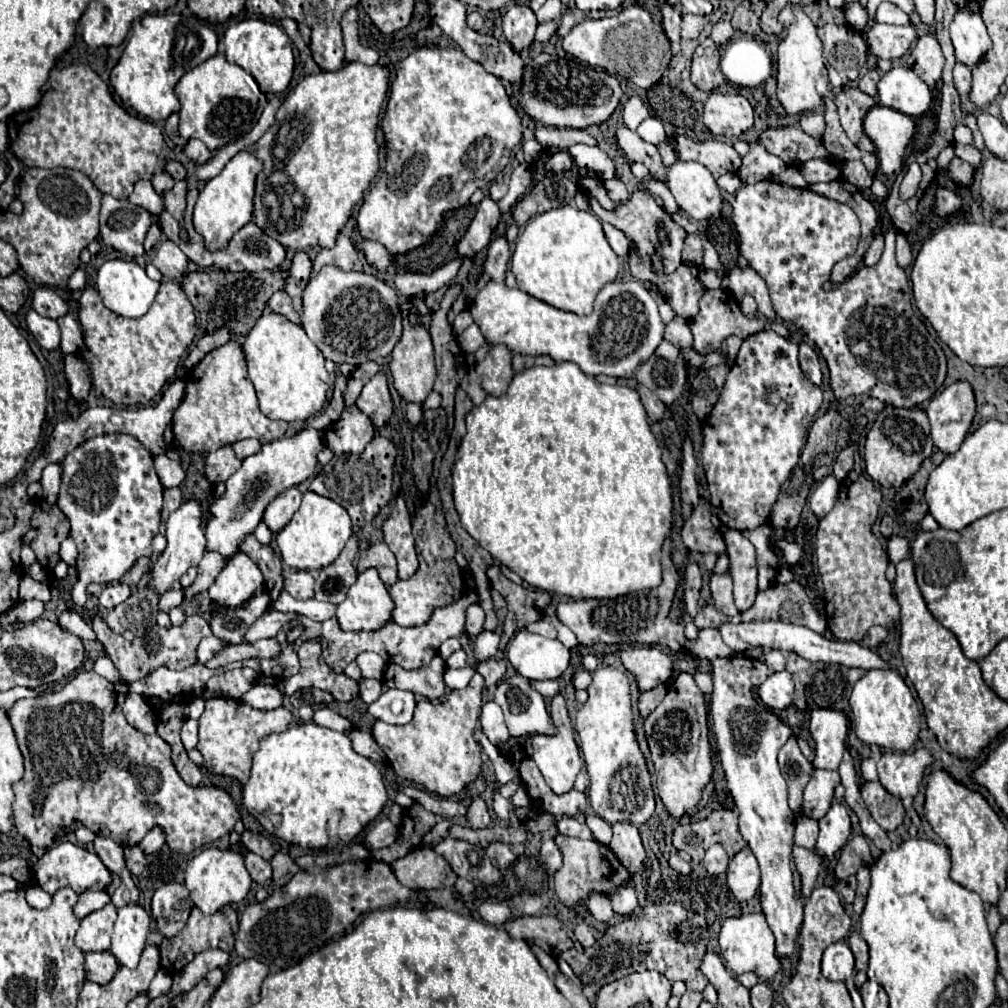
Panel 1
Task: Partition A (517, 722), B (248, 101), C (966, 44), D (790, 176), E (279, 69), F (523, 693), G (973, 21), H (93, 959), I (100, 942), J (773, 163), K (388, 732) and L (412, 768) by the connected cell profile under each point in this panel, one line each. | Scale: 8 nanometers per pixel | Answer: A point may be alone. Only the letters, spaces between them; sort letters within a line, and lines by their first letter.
A F
B
C G
D
E
H
I
J
K L

